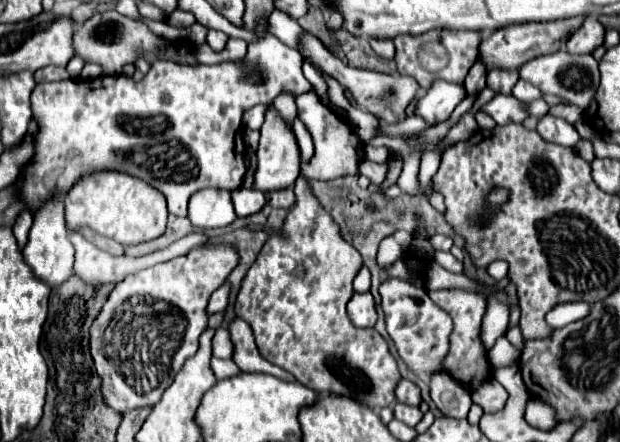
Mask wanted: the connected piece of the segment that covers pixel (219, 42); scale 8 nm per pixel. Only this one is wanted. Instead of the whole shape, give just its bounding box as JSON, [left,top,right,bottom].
[206,30,227,52]

